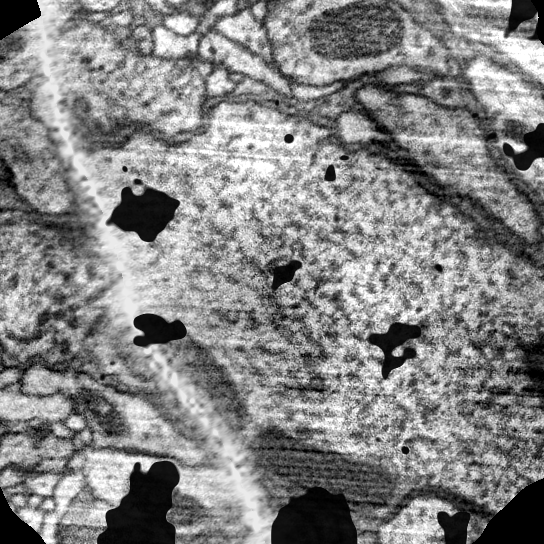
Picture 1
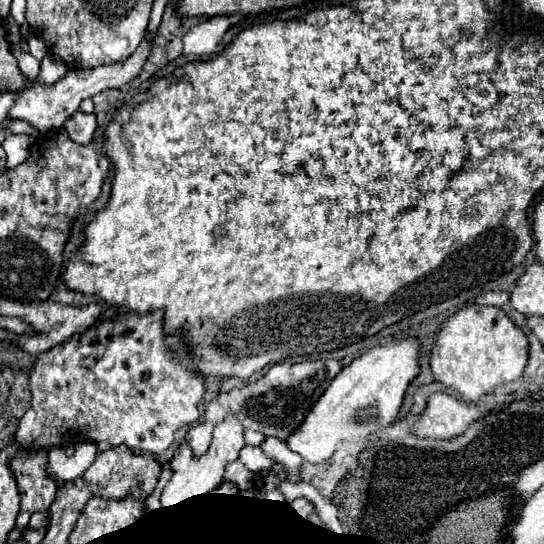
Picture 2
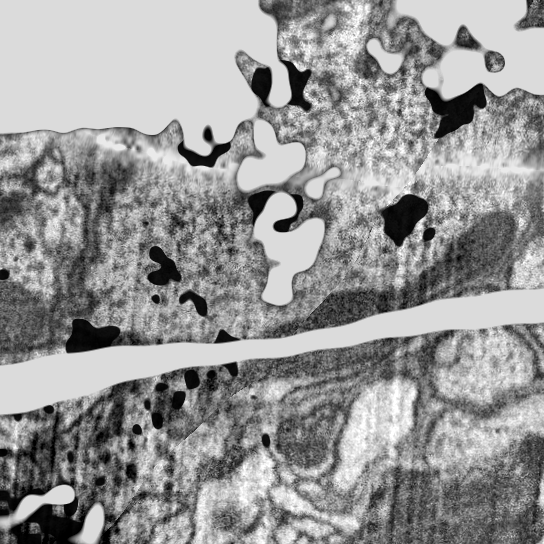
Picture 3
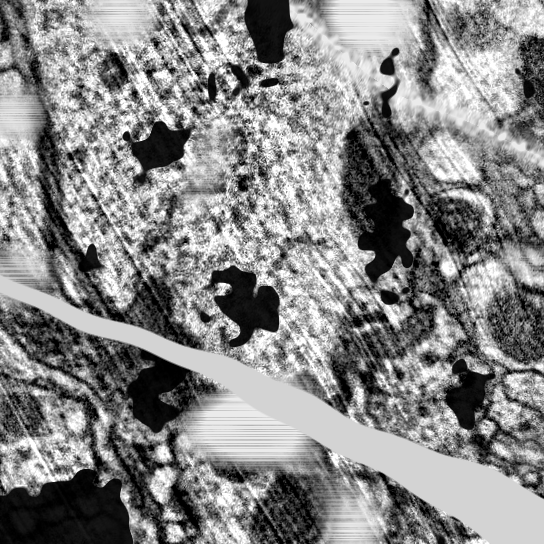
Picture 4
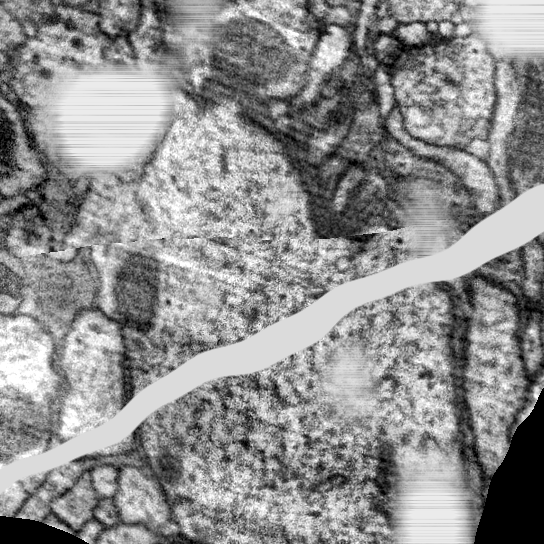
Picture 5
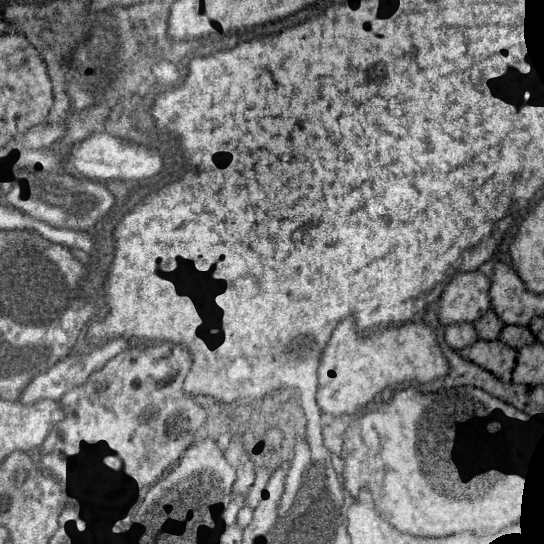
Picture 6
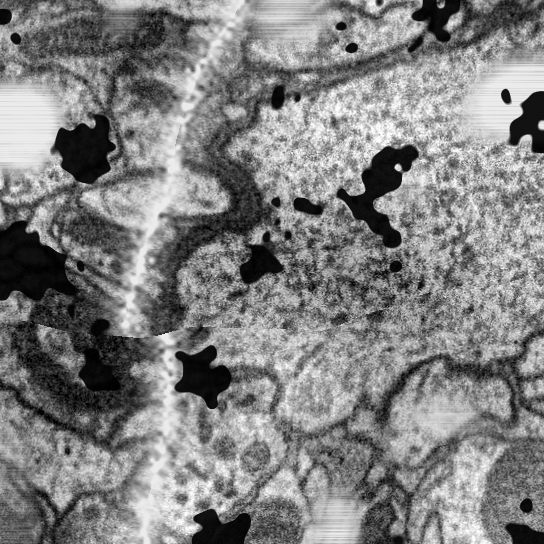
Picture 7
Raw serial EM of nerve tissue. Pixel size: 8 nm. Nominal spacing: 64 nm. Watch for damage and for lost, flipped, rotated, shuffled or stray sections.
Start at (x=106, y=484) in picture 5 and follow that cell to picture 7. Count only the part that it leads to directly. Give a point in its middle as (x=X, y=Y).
(x=535, y=389)

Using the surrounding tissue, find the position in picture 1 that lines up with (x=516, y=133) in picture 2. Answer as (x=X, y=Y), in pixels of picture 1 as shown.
(x=473, y=440)

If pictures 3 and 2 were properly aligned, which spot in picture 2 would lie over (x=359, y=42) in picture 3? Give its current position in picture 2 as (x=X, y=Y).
(x=423, y=28)

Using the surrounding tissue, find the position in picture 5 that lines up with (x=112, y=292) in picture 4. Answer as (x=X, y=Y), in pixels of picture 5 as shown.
(x=374, y=223)

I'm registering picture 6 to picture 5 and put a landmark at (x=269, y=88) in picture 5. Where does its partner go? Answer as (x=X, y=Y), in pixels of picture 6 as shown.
(x=49, y=259)

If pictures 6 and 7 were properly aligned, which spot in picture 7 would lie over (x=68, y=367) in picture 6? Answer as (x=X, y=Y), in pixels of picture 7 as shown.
(x=145, y=411)

